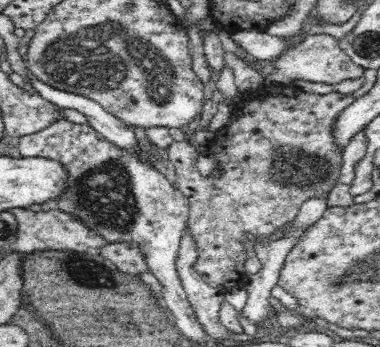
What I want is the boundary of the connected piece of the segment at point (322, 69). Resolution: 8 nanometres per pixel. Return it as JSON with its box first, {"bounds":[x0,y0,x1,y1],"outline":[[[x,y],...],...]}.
{"bounds":[264,34,363,86],"outline":[[[328,34],[307,35],[298,45],[279,55],[273,62],[274,69],[264,76],[267,85],[290,86],[295,80],[325,82],[325,84],[344,84],[350,78],[363,77],[363,67],[356,65],[350,56],[341,50],[338,40]]]}

